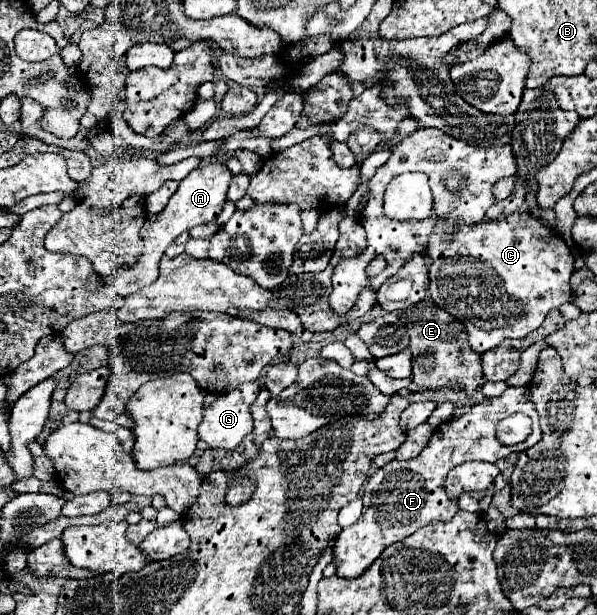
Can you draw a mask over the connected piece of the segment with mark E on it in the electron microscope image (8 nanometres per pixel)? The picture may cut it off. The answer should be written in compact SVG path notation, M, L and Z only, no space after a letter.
M429 296L419 304L405 310L405 326L411 342L409 350L413 356L413 382L423 390L459 388L473 396L483 386L481 354L473 352L467 342L467 330L449 312L441 310Z

